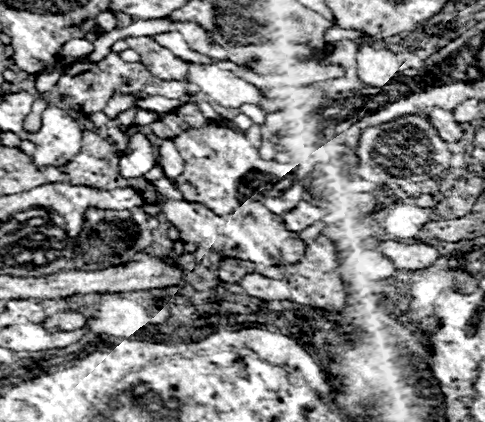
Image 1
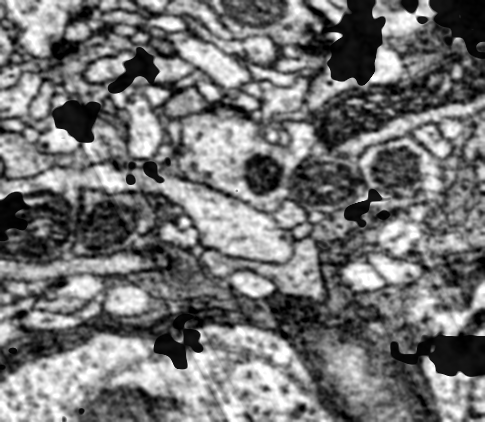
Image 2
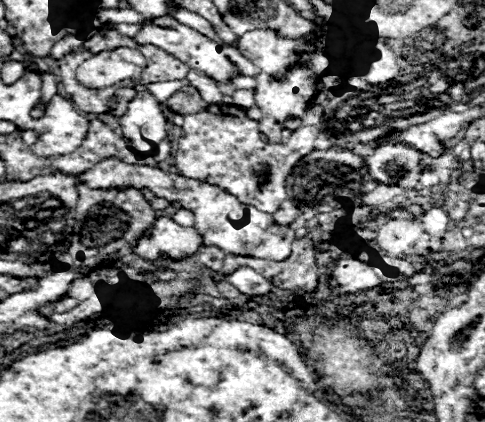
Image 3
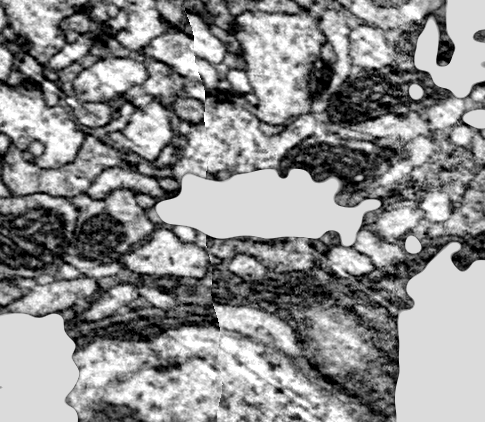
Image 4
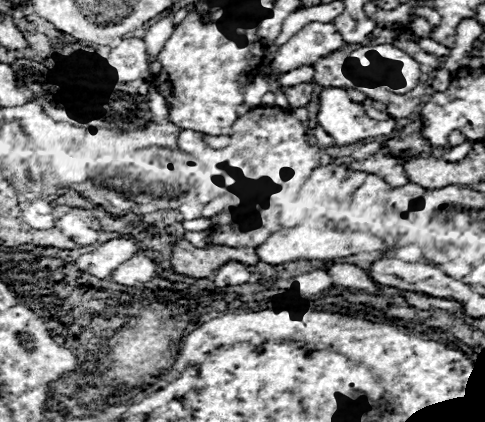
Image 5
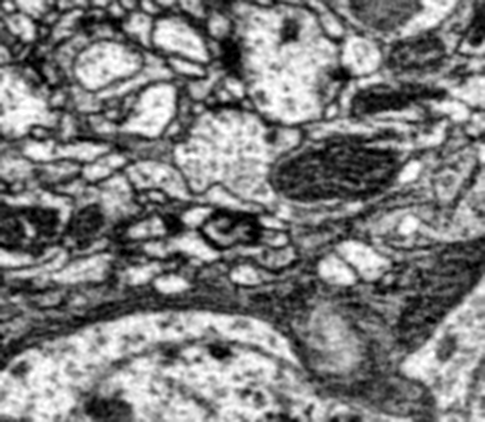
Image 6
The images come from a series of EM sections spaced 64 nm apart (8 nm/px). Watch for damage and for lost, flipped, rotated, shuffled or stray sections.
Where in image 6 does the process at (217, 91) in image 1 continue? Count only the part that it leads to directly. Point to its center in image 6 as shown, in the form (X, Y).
(174, 35)

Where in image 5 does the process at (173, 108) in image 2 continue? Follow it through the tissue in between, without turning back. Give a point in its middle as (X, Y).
(297, 96)

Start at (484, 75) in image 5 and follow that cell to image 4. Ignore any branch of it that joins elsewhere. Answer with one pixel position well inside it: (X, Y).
(20, 112)

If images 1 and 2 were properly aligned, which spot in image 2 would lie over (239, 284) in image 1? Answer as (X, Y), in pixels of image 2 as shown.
(230, 283)

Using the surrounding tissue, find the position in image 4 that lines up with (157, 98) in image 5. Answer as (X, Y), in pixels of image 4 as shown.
(333, 84)

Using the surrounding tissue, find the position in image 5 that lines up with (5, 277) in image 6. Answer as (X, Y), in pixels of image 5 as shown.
(472, 274)

